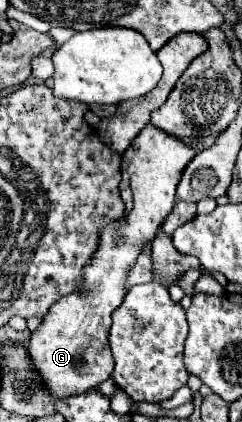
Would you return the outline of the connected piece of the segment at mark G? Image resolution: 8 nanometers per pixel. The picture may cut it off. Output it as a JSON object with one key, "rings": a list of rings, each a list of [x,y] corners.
{"rings":[[[148,124],[122,154],[122,162],[130,174],[134,208],[122,220],[100,230],[98,248],[92,254],[92,260],[82,268],[82,290],[62,296],[58,304],[52,304],[52,310],[48,310],[28,342],[30,360],[42,374],[46,388],[52,390],[52,396],[62,398],[82,394],[110,378],[114,358],[108,348],[108,332],[112,326],[112,312],[122,304],[128,292],[128,270],[136,264],[142,248],[156,238],[164,218],[172,212],[176,204],[176,186],[184,168],[196,154],[196,148],[190,148],[180,138],[170,136],[152,124]]]}

